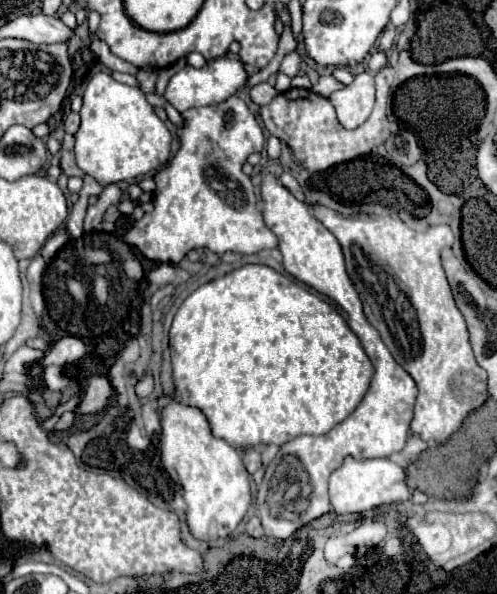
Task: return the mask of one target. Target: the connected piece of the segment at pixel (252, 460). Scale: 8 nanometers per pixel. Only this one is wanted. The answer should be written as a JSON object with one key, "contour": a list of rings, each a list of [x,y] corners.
{"contour":[[[247,448],[243,452],[243,464],[245,464],[245,468],[247,468],[249,474],[257,472],[261,468],[261,454],[255,448]]]}

